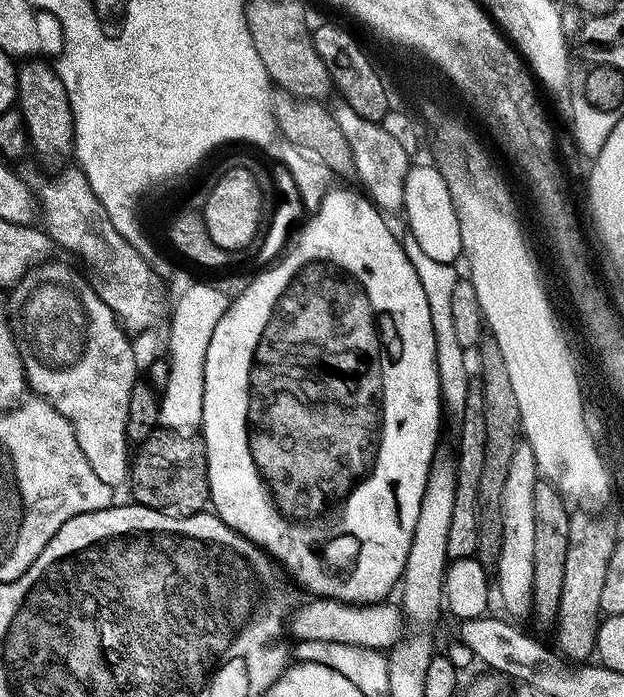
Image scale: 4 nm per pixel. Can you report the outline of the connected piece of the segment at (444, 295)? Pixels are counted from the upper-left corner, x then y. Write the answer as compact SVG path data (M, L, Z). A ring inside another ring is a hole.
M403 231L400 236L400 247L407 256L407 260L414 266L415 272L422 282L422 288L426 294L426 300L430 307L431 329L434 330L436 369L439 371L440 390L443 401L448 405L462 406L467 394L467 386L470 372L466 368L465 349L462 348L456 338L454 322L452 318L451 296L454 284L458 279L457 269L451 264L434 261L423 253L418 245L418 240L410 231Z

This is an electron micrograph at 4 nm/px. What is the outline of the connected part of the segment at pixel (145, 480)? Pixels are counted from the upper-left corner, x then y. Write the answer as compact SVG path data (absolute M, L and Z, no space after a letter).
M161 427L152 432L139 445L140 453L134 456L134 476L130 489L137 501L149 508L174 516L192 516L205 511L209 503L208 463L204 453L204 442L199 435L187 431L173 431Z

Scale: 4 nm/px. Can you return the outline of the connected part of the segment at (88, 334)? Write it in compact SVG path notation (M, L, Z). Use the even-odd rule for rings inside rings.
M26 274L13 284L6 298L8 326L12 331L17 350L20 351L27 387L37 397L43 398L72 423L78 446L90 462L90 470L113 490L130 480L130 441L126 434L127 407L130 406L131 390L138 383L136 377L136 352L132 349L129 333L121 327L110 307L102 302L96 290L79 292L68 280L51 280L48 276ZM48 364L60 364L68 370L52 370Z

